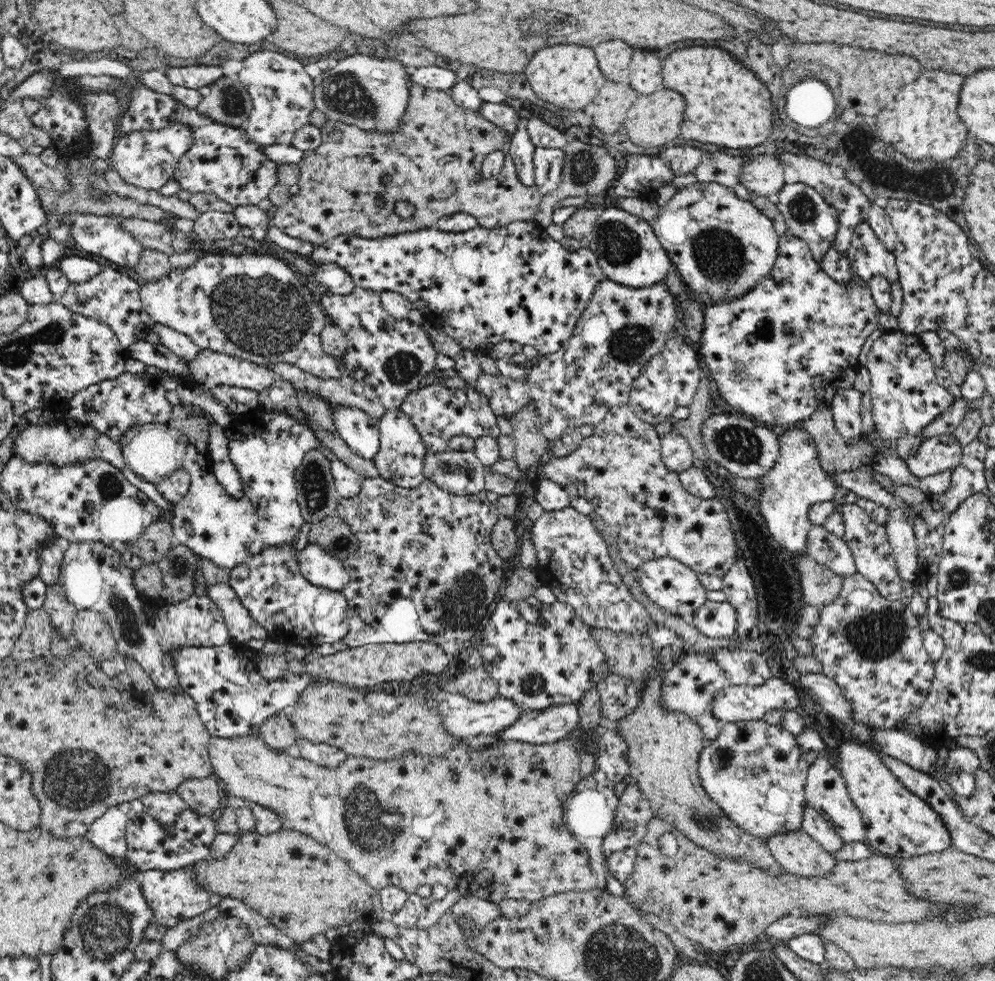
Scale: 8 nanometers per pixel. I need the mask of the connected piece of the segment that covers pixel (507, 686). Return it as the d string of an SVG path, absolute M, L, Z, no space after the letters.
M503 599L496 604L490 618L483 623L477 649L483 658L483 665L497 682L499 696L509 698L519 704L525 712L542 710L554 705L579 701L588 690L596 687L611 672L605 654L572 607L560 601L540 604L538 617L540 624L530 624L520 616L510 600Z

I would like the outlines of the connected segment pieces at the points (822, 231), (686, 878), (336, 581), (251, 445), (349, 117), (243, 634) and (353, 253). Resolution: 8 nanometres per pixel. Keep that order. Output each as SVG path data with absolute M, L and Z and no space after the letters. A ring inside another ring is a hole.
M800 181L793 184L784 184L774 200L777 210L785 218L788 232L794 234L809 246L814 261L818 261L821 266L824 255L833 247L836 238L839 227L838 211L831 204L828 204L815 188Z
M654 816L651 820L648 820L647 830L643 840L635 847L636 849L636 862L634 870L630 875L630 878L623 882L624 885L624 895L626 900L638 908L643 914L651 912L656 916L662 916L665 921L670 921L671 926L680 932L683 936L690 939L690 942L702 946L703 954L711 955L713 952L724 951L730 947L736 946L738 944L749 944L757 940L757 936L764 933L766 928L773 924L773 922L779 921L781 918L797 915L810 915L810 916L824 916L824 915L844 915L848 917L858 917L864 919L872 919L873 921L884 921L887 923L902 923L910 922L910 920L937 920L935 918L940 914L939 904L932 904L926 900L919 900L918 898L913 898L906 887L904 887L904 880L900 877L900 871L896 868L895 860L891 857L886 857L885 855L880 855L878 853L873 854L868 858L862 858L858 861L837 861L834 864L834 868L828 872L828 874L822 874L822 876L796 876L795 874L790 874L788 871L784 871L780 874L777 872L770 872L769 870L764 870L760 868L757 864L750 862L749 860L744 860L743 858L726 858L725 856L718 856L709 850L706 850L698 845L694 845L694 842L686 838L684 834L680 833L680 830L676 829L674 825L666 823L664 818ZM664 834L672 834L674 840L676 840L676 852L672 854L666 854L664 848L660 846L660 838Z
M308 542L297 554L300 573L312 584L342 590L349 583L343 561L322 548L317 542Z
M258 407L232 419L225 430L229 457L242 481L242 496L236 498L228 494L216 480L211 457L200 455L190 444L183 468L191 476L191 483L188 494L173 506L171 523L176 543L187 546L220 568L232 569L266 546L296 540L305 520L297 503L295 470L308 451L318 450L330 461L335 487L343 499L356 497L361 489L361 475L325 447L311 428L286 413L268 413Z
M364 54L348 56L337 66L322 71L313 79L312 95L315 109L324 112L329 121L338 120L366 131L393 133L408 110L413 82L406 67L392 58L372 58Z
M218 582L207 586L207 596L216 603L224 617L229 636L235 641L243 644L248 643L252 638L266 640L268 632L262 628L242 605L238 595L228 582Z
M535 220L530 222L511 222L506 226L494 227L493 229L478 225L472 230L462 231L460 234L432 228L375 239L360 238L354 235L340 235L336 238L321 241L318 245L314 246L308 256L310 260L313 260L315 265L338 264L338 266L344 268L353 278L355 287L374 290L376 293L392 291L402 294L402 297L412 302L412 304L424 313L427 320L441 326L451 338L455 338L463 349L470 350L478 355L489 355L495 344L502 342L502 340L512 340L512 342L518 342L518 344L523 346L530 344L530 346L533 346L542 355L550 355L558 352L562 348L562 344L566 344L568 338L572 336L572 330L574 330L578 318L586 311L586 304L588 304L594 295L594 290L598 282L606 278L601 266L598 264L598 259L594 255L594 251L590 251L589 248L585 247L580 247L574 252L564 249L564 246L560 245L557 240L554 240L548 235L545 227Z

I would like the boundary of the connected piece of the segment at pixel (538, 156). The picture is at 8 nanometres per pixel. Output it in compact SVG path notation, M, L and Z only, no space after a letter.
M536 147L532 156L535 185L543 194L555 191L562 180L565 151L562 149Z

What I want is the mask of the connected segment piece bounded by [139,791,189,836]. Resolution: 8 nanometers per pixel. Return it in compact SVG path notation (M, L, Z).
M176 791L148 794L139 800L143 803L145 812L156 819L169 836L174 836L176 832L175 822L178 816L189 809Z

